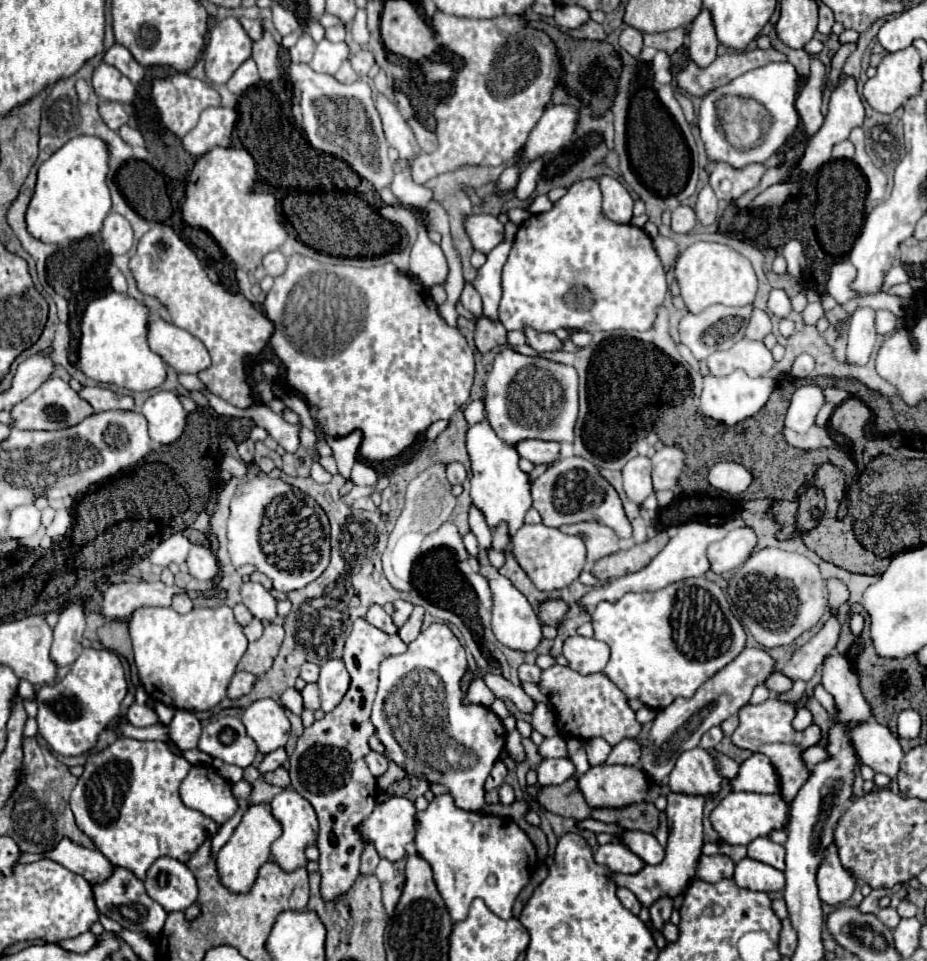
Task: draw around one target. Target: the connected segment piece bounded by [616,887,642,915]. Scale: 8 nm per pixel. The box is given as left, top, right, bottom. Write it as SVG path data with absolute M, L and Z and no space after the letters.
M618 887L616 895L618 895L618 899L622 901L622 905L624 905L630 913L634 913L634 915L638 915L638 913L640 913L642 905L640 905L640 901L634 897L634 893L630 893L626 887Z

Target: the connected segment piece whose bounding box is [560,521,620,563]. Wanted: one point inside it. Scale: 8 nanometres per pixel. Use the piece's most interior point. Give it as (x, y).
(600, 540)

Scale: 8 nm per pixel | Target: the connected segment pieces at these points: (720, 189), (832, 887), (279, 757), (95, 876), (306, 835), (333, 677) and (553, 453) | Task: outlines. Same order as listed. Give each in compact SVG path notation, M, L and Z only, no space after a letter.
M716 163L716 169L710 173L710 187L714 189L718 199L734 201L740 195L760 185L764 175L764 165L748 165L746 169L730 169L730 165Z
M830 845L826 859L822 861L816 881L818 881L818 895L820 895L822 903L828 903L832 907L850 899L854 893L854 887L856 887L850 873L846 873L846 869L842 869L842 863L838 859L834 845Z
M276 749L276 751L268 753L268 755L264 755L264 759L262 759L258 769L260 769L260 773L268 773L268 771L278 769L284 761L286 761L286 751L284 749Z
M62 837L50 851L38 855L24 855L24 863L32 863L38 859L52 859L66 869L86 877L86 881L90 883L102 881L102 877L108 877L112 869L112 863L100 851L86 849L68 837Z
M284 789L280 795L276 795L270 803L272 815L282 823L282 837L274 841L272 845L272 855L274 861L284 869L284 871L294 871L298 867L304 867L308 861L304 857L304 851L308 845L316 845L318 841L318 819L314 807L294 789Z
M330 659L320 667L320 701L322 701L322 711L332 711L342 697L346 695L350 685L350 675L340 659Z
M524 439L516 445L516 451L522 459L528 459L536 465L552 463L558 459L560 443L556 441L540 441L540 439Z

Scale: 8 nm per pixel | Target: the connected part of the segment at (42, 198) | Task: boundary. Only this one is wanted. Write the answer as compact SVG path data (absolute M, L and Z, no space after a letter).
M74 137L38 167L34 195L26 209L26 229L42 243L64 243L84 239L100 231L104 217L110 213L110 193L106 189L106 145L98 137Z

